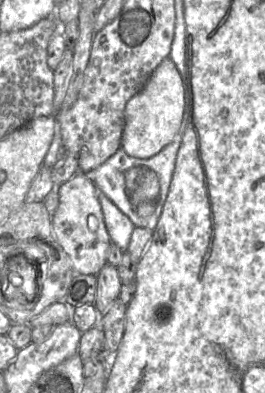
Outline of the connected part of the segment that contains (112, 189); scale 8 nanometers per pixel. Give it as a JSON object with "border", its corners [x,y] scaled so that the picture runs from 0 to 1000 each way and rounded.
{"border":[[[709,275],[683,321],[645,364],[570,402],[532,405],[487,397],[457,374],[389,417],[332,443],[374,489],[404,499],[509,573],[581,585],[630,506],[660,430],[668,389],[706,321]]]}

